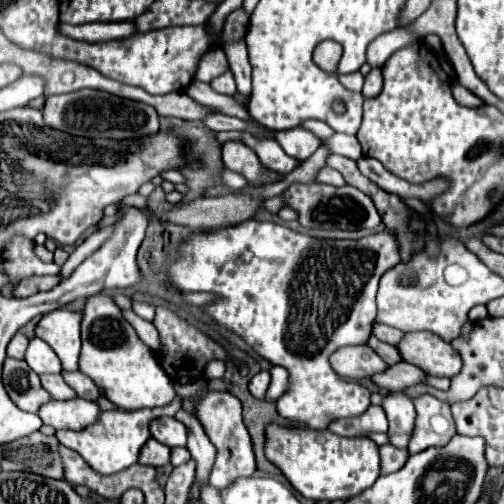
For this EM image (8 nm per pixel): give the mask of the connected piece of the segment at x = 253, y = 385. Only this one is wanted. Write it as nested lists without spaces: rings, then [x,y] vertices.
[[[267,370],[257,372],[257,374],[251,378],[251,382],[249,382],[249,392],[251,392],[255,398],[265,400],[265,394],[267,394],[267,388],[269,388],[269,380],[271,380],[271,376],[269,376]]]

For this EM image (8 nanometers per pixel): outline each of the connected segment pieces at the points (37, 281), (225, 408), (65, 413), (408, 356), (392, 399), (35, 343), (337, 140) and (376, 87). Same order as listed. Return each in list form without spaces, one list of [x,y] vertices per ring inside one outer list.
[[[29,276],[29,278],[23,278],[15,286],[15,298],[27,298],[27,296],[37,294],[37,292],[53,290],[61,282],[63,282],[61,276]]]
[[[185,378],[175,382],[175,392],[179,398],[193,398],[195,400],[195,414],[199,422],[203,424],[209,440],[217,448],[215,464],[209,472],[207,484],[215,488],[225,488],[229,482],[233,482],[239,476],[251,476],[255,472],[255,454],[253,454],[253,442],[251,436],[241,422],[241,402],[227,392],[217,392],[205,386],[203,378]]]
[[[73,398],[73,400],[51,400],[49,404],[43,404],[39,410],[39,416],[43,418],[43,424],[53,426],[55,430],[83,430],[89,424],[95,424],[99,420],[101,408],[95,402]]]
[[[409,332],[397,344],[397,348],[405,362],[419,366],[431,376],[453,378],[461,372],[463,360],[459,352],[431,332]]]
[[[391,392],[383,396],[383,410],[389,418],[389,440],[397,448],[405,448],[415,422],[415,408],[407,394],[403,392]]]
[[[33,338],[29,342],[27,354],[25,354],[25,362],[39,376],[41,374],[61,374],[61,362],[59,362],[57,354],[53,352],[53,348],[49,344],[41,342],[39,338]]]
[[[335,132],[333,136],[321,140],[321,146],[325,146],[333,154],[341,154],[341,156],[347,156],[351,160],[359,160],[363,156],[359,140],[355,136],[341,134],[341,132]]]
[[[373,68],[373,70],[365,76],[363,96],[377,96],[377,92],[381,92],[381,88],[383,88],[383,74],[381,74],[381,68]]]

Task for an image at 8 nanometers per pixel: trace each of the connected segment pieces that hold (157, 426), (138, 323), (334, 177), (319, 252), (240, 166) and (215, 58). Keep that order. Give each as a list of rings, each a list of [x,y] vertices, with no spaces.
[[[169,416],[157,418],[151,422],[149,430],[155,440],[159,440],[161,444],[165,444],[169,448],[177,448],[177,446],[187,444],[187,428],[175,418],[169,418]]]
[[[123,310],[123,316],[133,324],[133,328],[135,328],[135,332],[137,332],[137,336],[151,348],[151,350],[155,350],[155,352],[161,352],[161,340],[159,340],[159,334],[157,334],[157,328],[151,324],[151,322],[147,322],[147,320],[143,320],[143,318],[139,318],[133,310]]]
[[[325,166],[325,168],[319,172],[319,176],[317,176],[317,182],[331,184],[331,186],[343,186],[343,184],[345,184],[345,178],[343,178],[343,176],[341,176],[337,170],[333,170],[333,168]]]
[[[247,220],[213,232],[189,234],[175,248],[175,258],[165,272],[183,292],[217,294],[219,300],[201,310],[223,328],[241,336],[261,358],[289,372],[289,388],[275,402],[281,418],[305,424],[311,430],[325,430],[333,420],[361,416],[369,408],[369,390],[333,372],[329,356],[343,346],[367,344],[377,314],[375,294],[379,280],[399,262],[397,240],[387,230],[365,236],[363,240],[323,240],[295,232],[283,224]]]
[[[225,142],[223,144],[223,162],[227,168],[243,174],[247,178],[247,182],[257,182],[257,180],[265,180],[265,182],[275,182],[281,180],[283,176],[277,172],[263,172],[261,162],[257,158],[257,154],[243,142]]]
[[[215,46],[211,50],[207,50],[201,60],[199,60],[199,66],[197,66],[197,72],[195,72],[195,80],[213,80],[217,78],[219,74],[223,74],[227,70],[227,58],[225,58],[225,52],[221,46]]]

